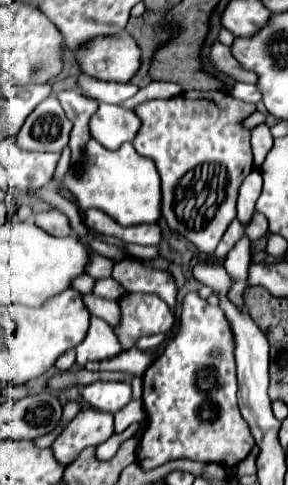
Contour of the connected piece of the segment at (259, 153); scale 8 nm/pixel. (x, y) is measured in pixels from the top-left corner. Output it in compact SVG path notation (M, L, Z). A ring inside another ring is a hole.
M260 123L258 127L252 129L252 151L254 151L254 167L258 169L262 165L262 159L266 157L266 153L272 147L272 135L270 135L270 127L266 123Z

